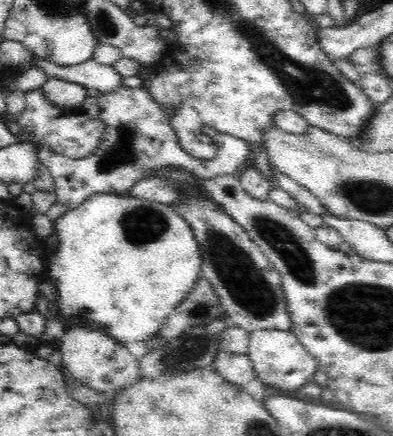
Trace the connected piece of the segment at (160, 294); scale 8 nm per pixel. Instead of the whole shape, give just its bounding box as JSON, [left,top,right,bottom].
[43,193,202,360]

